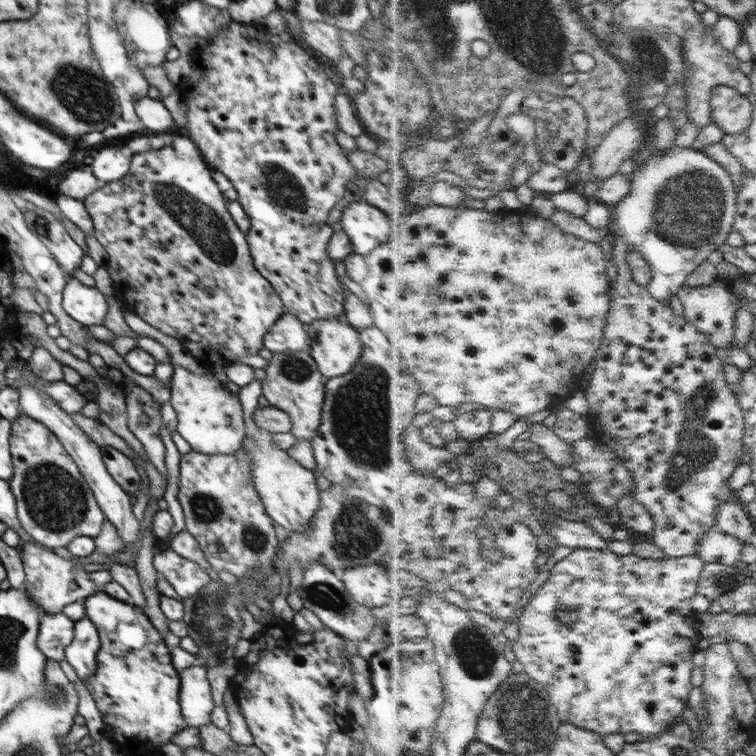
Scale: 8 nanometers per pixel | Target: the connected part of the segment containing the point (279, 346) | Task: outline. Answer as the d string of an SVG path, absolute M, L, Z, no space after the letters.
M288 312L274 322L264 337L264 347L270 351L286 350L309 350L310 337L306 332L305 325Z

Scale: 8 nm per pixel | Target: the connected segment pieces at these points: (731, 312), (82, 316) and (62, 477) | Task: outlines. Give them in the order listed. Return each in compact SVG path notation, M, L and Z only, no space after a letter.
M724 282L694 287L686 284L680 292L682 302L685 304L686 318L694 322L702 332L709 334L718 348L728 348L736 338L736 314L742 304Z
M70 276L63 291L62 306L64 312L84 326L104 326L104 318L108 314L106 295L96 288L84 286Z
M26 414L11 422L9 440L13 476L9 488L16 500L21 528L42 547L67 547L76 536L96 538L105 515L79 472L74 459L46 425Z

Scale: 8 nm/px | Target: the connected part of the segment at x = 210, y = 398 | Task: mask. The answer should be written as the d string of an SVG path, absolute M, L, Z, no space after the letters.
M138 336L136 340L137 347L152 355L156 362L172 364L174 373L170 386L170 404L178 419L178 434L190 444L192 451L206 454L234 454L239 451L246 438L239 395L232 393L212 375L195 374L180 365L173 364L167 348L157 340L146 336Z

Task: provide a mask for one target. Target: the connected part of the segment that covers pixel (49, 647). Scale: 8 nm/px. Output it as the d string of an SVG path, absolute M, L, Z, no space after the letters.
M42 614L36 646L49 660L65 659L65 648L74 638L75 623L66 614Z

